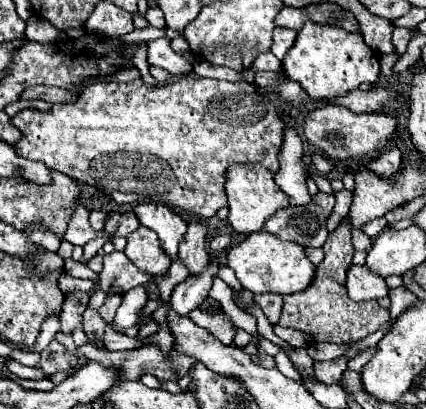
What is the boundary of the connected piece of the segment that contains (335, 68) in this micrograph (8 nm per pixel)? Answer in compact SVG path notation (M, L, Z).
M304 23L294 47L282 61L282 71L292 81L298 81L312 99L332 99L360 87L362 83L376 83L380 75L380 55L364 43L360 31L348 33L332 25Z

